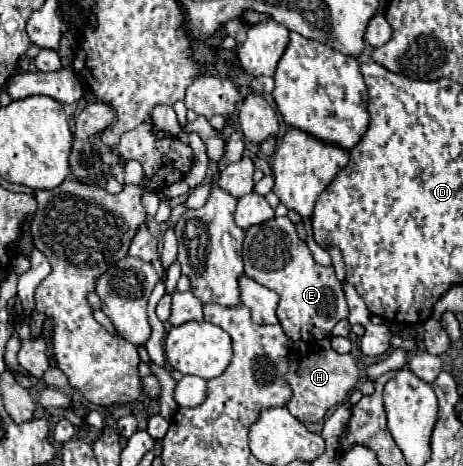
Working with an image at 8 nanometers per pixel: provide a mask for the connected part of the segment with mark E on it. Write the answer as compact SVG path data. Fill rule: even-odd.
M274 218L264 224L250 226L244 238L244 270L246 276L258 284L274 290L280 296L278 318L288 338L298 340L322 340L332 334L338 320L348 318L348 306L340 280L334 274L334 266L320 266L306 242L296 234L294 224L288 218Z

